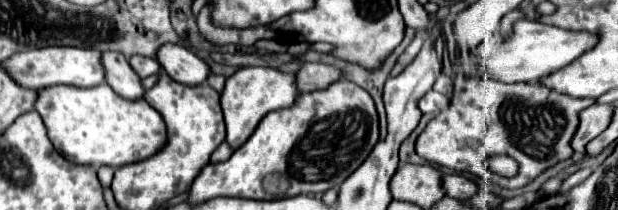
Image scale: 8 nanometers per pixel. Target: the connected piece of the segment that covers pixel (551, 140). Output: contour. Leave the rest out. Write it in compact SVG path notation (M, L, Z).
M457 76L453 80L453 98L449 108L441 110L419 134L417 154L427 162L439 166L471 172L487 182L487 170L483 166L485 156L503 152L515 156L519 162L519 174L507 182L493 182L501 188L521 188L533 182L541 172L557 162L573 156L571 138L577 132L579 112L595 100L579 100L553 92L541 82L505 84L489 78L469 80L469 76Z

